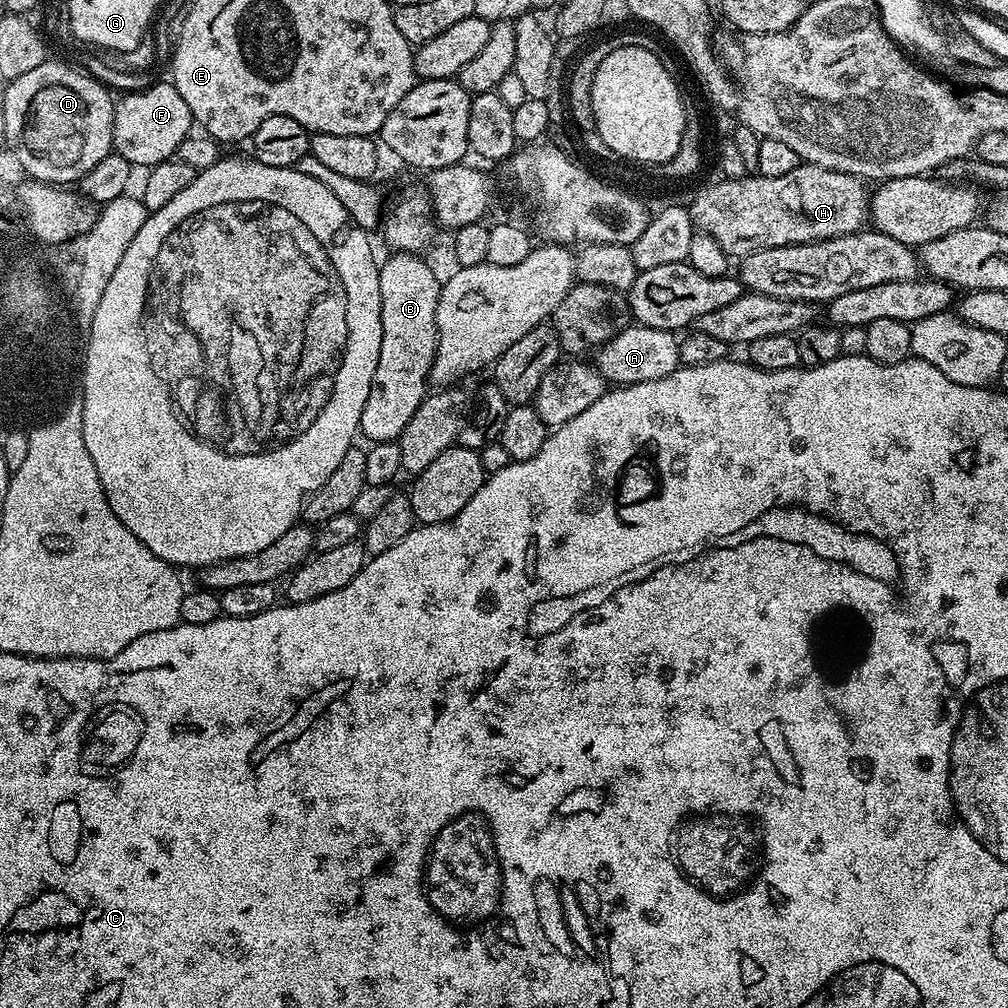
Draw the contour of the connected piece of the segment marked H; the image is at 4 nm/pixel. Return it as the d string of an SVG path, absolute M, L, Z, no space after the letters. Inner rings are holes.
M802 162L779 178L749 174L739 180L717 181L693 198L690 211L693 225L710 234L729 258L743 258L763 248L854 234L865 227L870 216L870 192L864 189L865 181L817 164Z

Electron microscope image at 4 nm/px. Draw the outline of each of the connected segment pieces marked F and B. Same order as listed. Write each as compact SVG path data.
M171 82L152 84L141 92L132 92L115 101L112 113L112 146L115 152L122 154L126 162L134 166L142 166L147 170L153 164L175 157L178 146L190 135L194 121L190 114L190 106L182 102L182 94L178 94Z
M393 251L391 255L392 257L385 264L383 261L379 265L378 290L382 306L382 350L378 354L374 382L370 386L370 398L366 398L366 406L362 406L360 419L359 435L365 436L368 442L399 441L402 430L406 430L406 422L414 418L414 410L418 410L418 406L424 401L429 391L429 377L432 375L432 363L436 357L436 311L442 283L441 277L436 277L435 270L417 253Z

